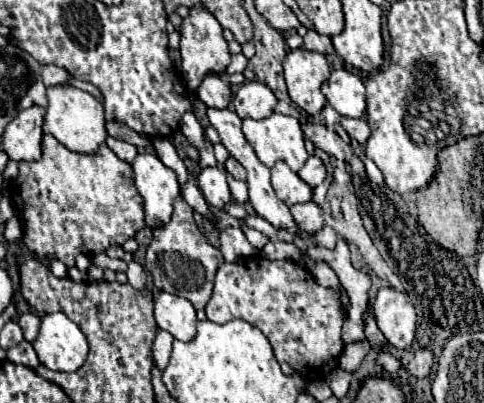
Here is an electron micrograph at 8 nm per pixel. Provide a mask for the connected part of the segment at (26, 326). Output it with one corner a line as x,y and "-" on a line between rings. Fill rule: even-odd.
34,312
20,314
20,316
18,316
18,324
20,324
22,332
24,332
24,338
26,338
28,342
34,342
36,332
40,330
40,316
34,314

